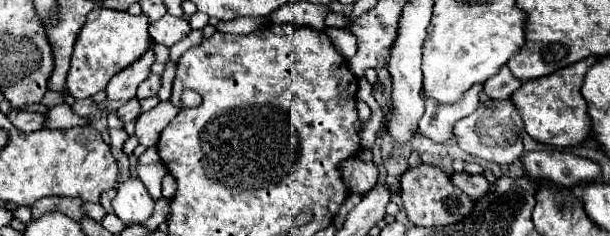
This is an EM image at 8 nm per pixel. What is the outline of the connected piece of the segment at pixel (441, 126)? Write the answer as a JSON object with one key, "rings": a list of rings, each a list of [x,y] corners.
{"rings":[[[482,85],[472,87],[458,103],[442,107],[440,103],[434,103],[434,99],[426,99],[426,113],[420,119],[420,133],[434,143],[446,143],[448,139],[454,137],[452,129],[458,119],[468,117],[474,113],[480,105],[478,93],[482,91]]]}

